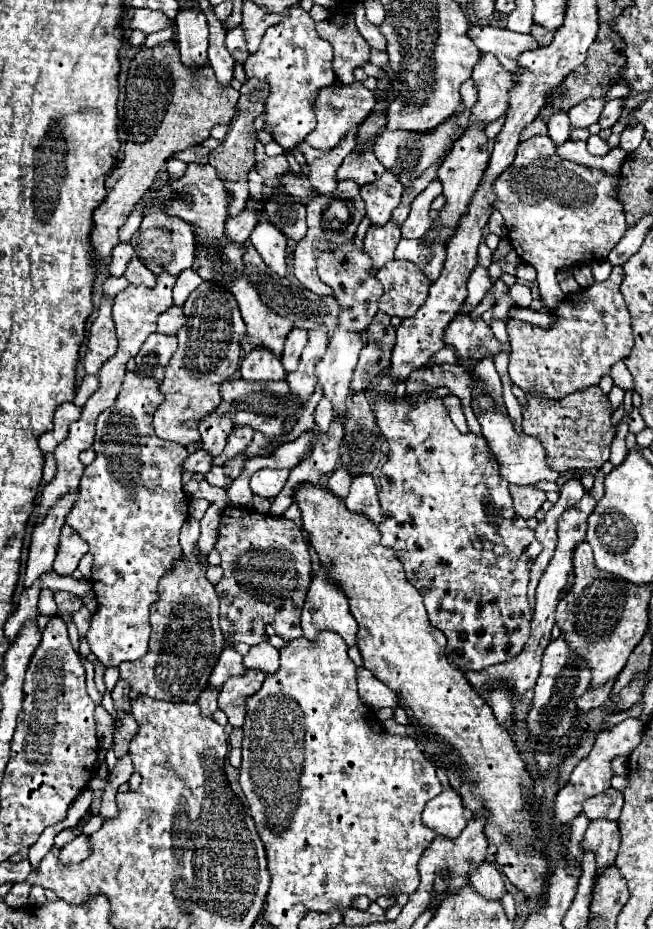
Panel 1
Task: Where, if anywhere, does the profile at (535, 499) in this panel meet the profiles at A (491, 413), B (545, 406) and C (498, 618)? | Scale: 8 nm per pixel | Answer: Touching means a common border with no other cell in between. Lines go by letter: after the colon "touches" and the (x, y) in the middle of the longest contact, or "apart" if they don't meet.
A: touches (521, 485)
B: apart
C: touches (513, 505)

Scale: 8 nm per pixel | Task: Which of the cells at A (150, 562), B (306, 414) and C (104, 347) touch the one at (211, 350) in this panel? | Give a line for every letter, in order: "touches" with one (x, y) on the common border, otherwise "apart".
A: touches (153, 425)
B: apart
C: apart

